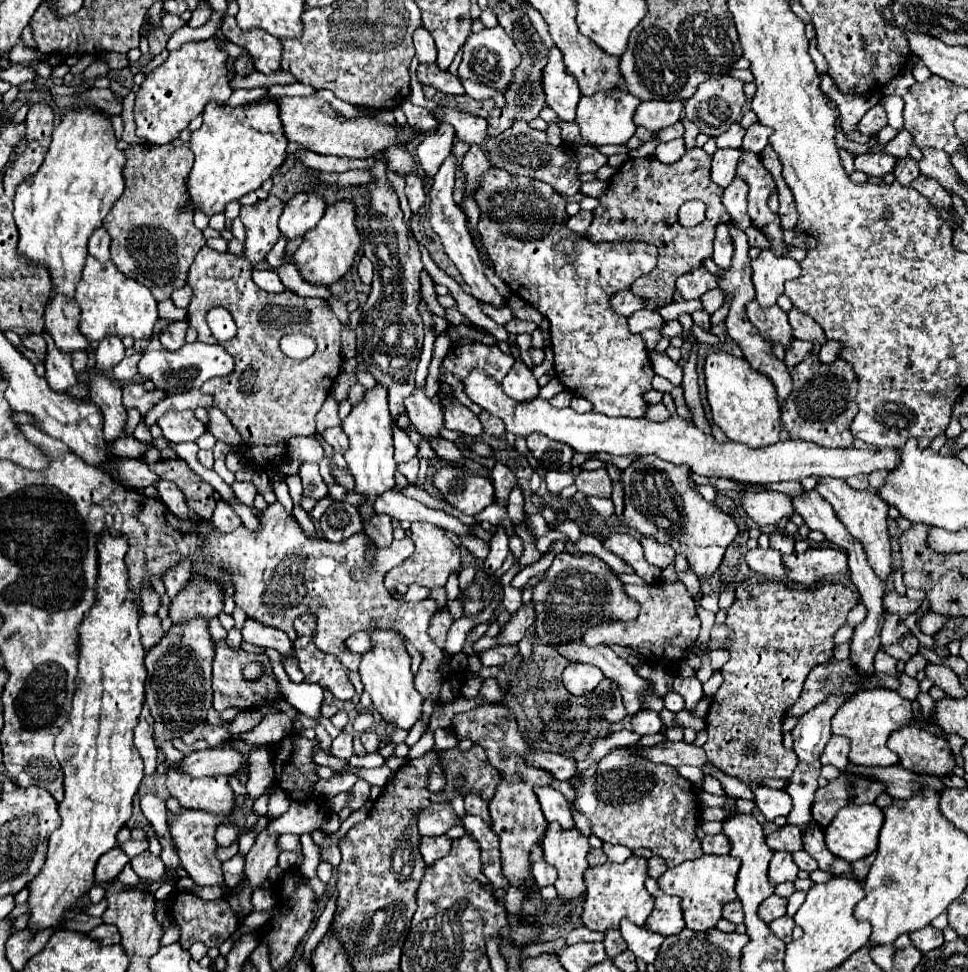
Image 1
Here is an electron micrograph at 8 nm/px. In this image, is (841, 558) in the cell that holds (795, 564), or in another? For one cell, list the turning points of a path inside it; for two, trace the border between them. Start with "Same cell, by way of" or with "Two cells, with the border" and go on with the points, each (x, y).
Same cell, by way of (815, 559), (827, 562)

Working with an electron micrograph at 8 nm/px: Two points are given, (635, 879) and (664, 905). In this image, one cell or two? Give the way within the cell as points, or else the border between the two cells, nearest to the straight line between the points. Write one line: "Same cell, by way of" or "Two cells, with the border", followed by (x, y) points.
Two cells, with the border (646, 926), (648, 916), (651, 914), (651, 911), (653, 911), (655, 904), (654, 897), (646, 888), (645, 881), (647, 880), (648, 876)

